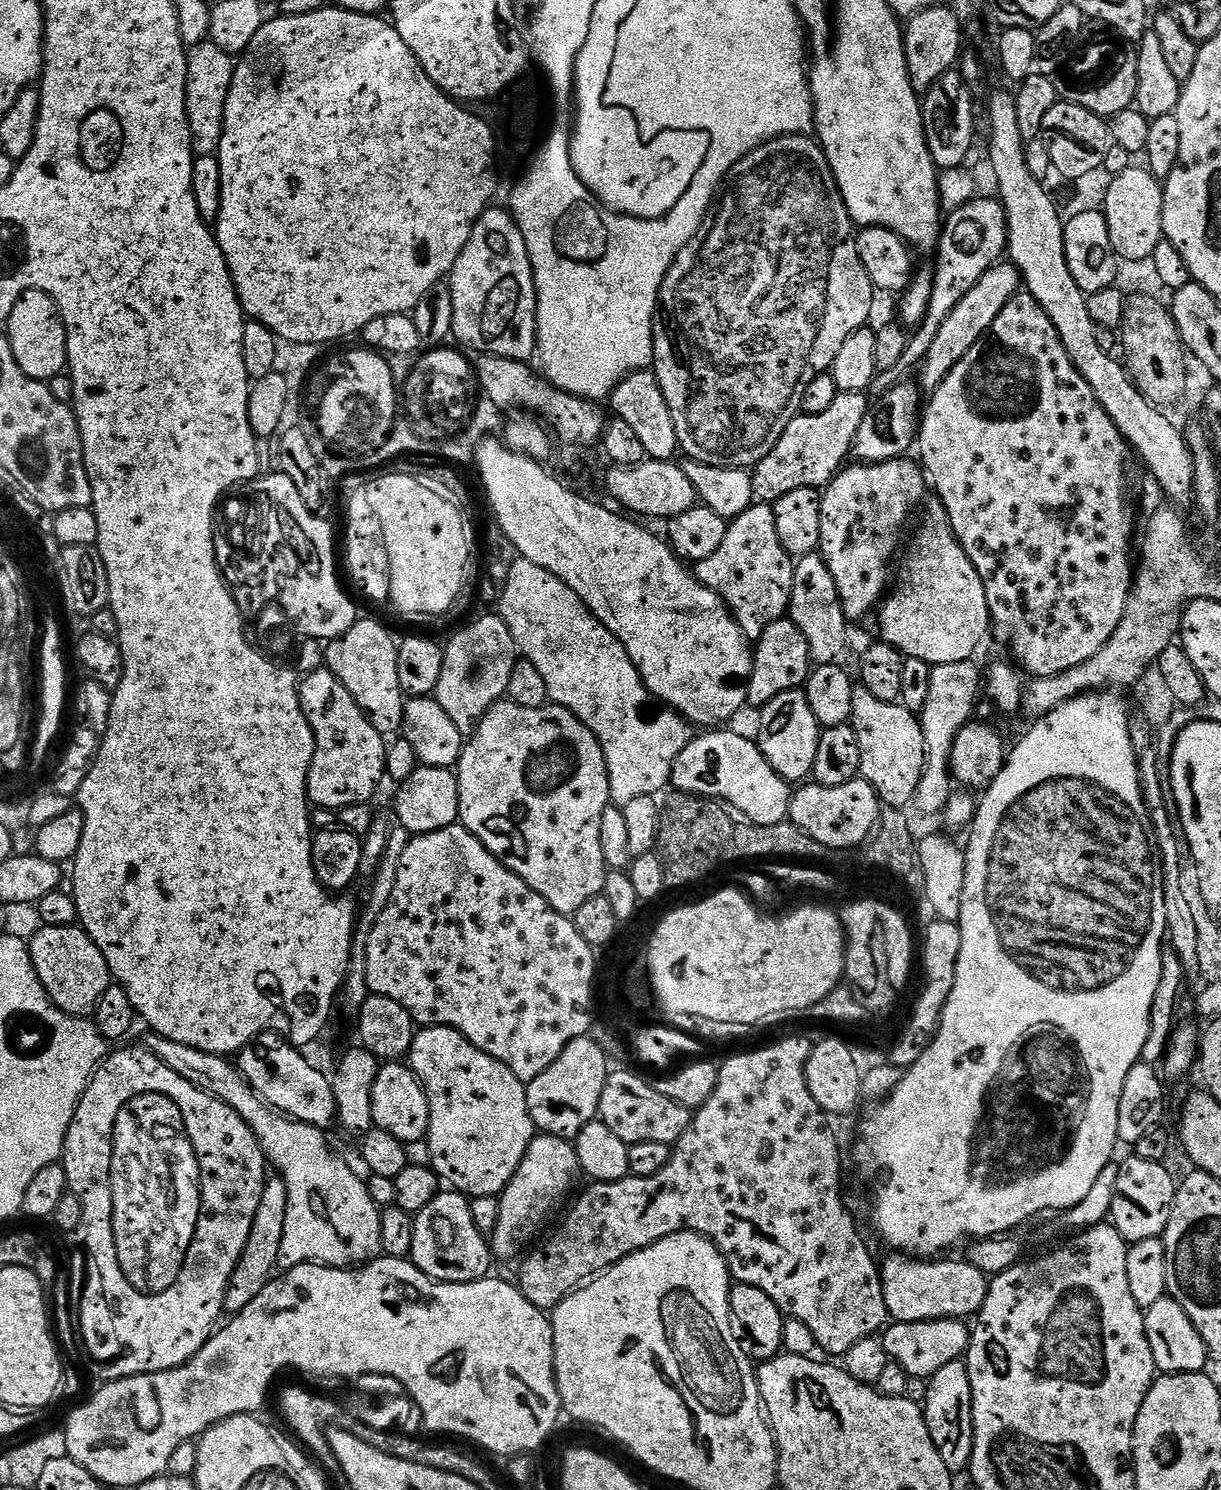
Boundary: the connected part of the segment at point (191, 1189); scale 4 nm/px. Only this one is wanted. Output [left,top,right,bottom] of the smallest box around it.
[110,1094,202,1294]

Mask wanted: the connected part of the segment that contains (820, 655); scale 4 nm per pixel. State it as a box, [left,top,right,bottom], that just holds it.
[788,554,850,665]

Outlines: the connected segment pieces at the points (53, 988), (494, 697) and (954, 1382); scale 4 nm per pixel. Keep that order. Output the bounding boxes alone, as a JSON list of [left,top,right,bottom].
[[28,926,114,1017],[434,622,518,738],[922,1359,972,1474]]

